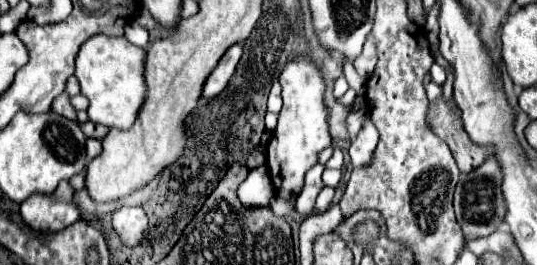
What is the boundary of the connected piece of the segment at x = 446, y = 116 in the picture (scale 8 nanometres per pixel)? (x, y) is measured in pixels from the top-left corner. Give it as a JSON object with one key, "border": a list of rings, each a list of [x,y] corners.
{"border":[[[438,99],[438,103],[428,111],[428,125],[448,143],[462,173],[470,173],[492,155],[490,147],[486,149],[472,143],[462,127],[462,121],[450,111],[450,105],[444,99]]]}

